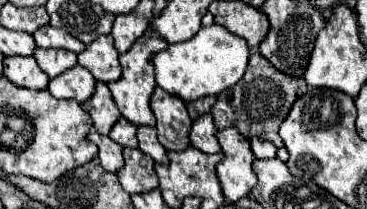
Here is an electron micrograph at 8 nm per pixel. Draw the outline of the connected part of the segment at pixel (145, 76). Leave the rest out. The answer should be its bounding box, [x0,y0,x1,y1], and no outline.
[108,34,166,126]

